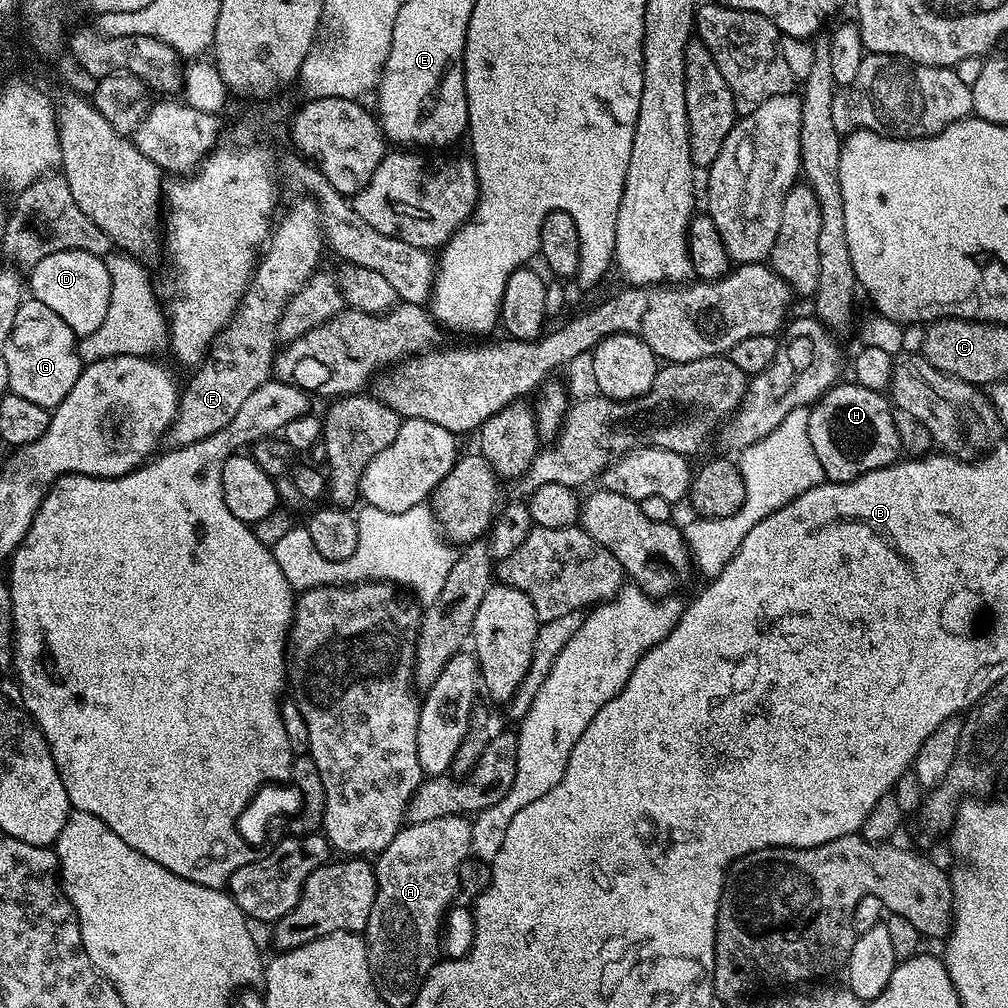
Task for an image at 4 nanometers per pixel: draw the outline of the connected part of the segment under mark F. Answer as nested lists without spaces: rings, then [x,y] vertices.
[[[308,196],[301,197],[281,218],[278,226],[273,227],[232,321],[216,337],[204,363],[195,369],[196,377],[189,382],[188,389],[183,389],[176,417],[167,431],[175,447],[210,438],[225,428],[230,418],[234,418],[234,414],[238,414],[238,409],[246,403],[246,397],[270,379],[272,362],[278,351],[278,318],[282,318],[286,302],[290,302],[290,298],[306,286],[310,277],[316,275],[322,250],[324,239],[316,201]]]

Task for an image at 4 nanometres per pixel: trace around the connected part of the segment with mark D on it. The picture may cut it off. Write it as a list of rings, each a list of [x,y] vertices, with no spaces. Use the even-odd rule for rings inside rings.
[[[66,250],[42,258],[29,269],[26,284],[31,299],[42,302],[68,324],[74,335],[83,338],[105,321],[110,304],[110,276],[103,257],[85,251]]]

